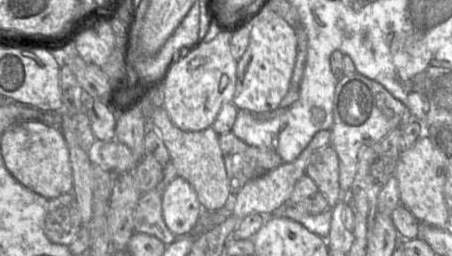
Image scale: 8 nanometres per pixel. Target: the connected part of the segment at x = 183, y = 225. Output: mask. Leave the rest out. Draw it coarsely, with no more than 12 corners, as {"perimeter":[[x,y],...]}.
{"perimeter":[[177,176],[162,193],[167,228],[195,231],[204,210],[190,183]]}

